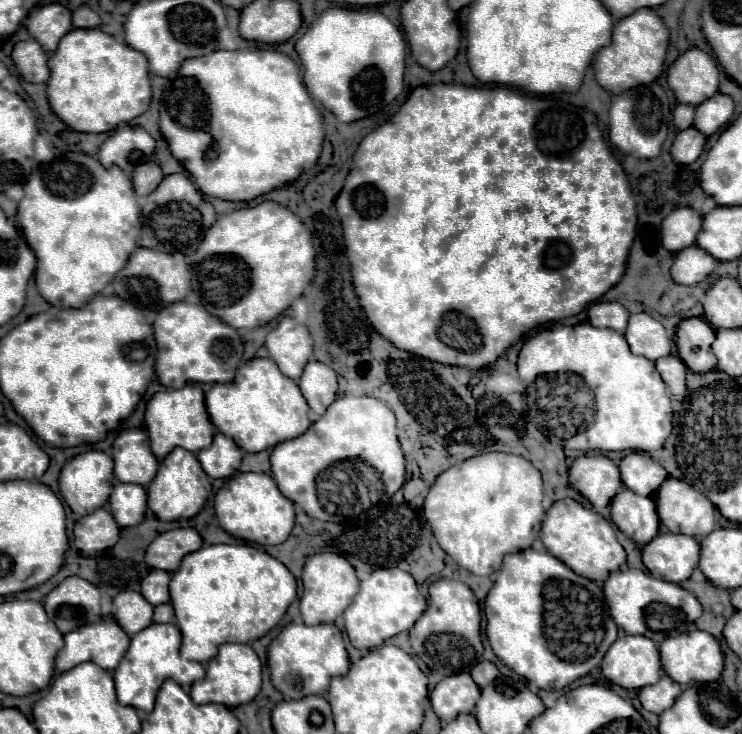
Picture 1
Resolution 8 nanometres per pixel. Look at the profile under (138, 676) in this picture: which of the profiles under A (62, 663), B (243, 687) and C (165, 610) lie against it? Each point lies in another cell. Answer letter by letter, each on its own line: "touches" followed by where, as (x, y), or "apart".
A: touches (124, 654)
B: touches (201, 679)
C: touches (164, 622)

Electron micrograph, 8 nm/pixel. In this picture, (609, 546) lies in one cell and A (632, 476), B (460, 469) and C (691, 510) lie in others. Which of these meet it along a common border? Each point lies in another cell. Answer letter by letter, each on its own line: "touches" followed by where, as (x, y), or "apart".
A: apart
B: touches (541, 523)
C: apart

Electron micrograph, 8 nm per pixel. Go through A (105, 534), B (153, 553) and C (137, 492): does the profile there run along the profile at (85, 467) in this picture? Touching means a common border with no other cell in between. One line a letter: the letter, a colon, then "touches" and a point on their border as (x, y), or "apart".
A: touches (91, 512)
B: apart
C: touches (109, 494)

